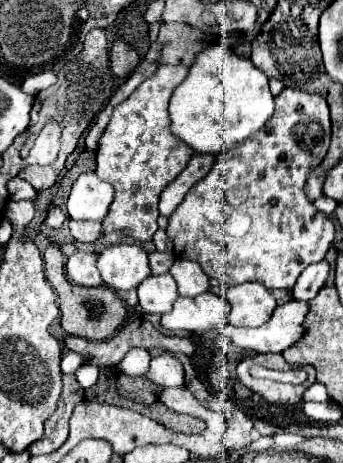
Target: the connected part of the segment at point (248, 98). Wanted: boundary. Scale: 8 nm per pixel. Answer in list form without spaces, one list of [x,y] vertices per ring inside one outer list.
[[[214,44],[206,48],[204,52],[200,52],[186,76],[186,82],[182,82],[170,98],[172,134],[180,138],[188,148],[192,148],[194,154],[216,154],[218,156],[226,150],[240,146],[254,132],[262,130],[266,122],[272,118],[272,114],[274,114],[274,96],[268,88],[268,78],[260,70],[256,70],[256,66],[250,60],[240,58],[226,44]]]

